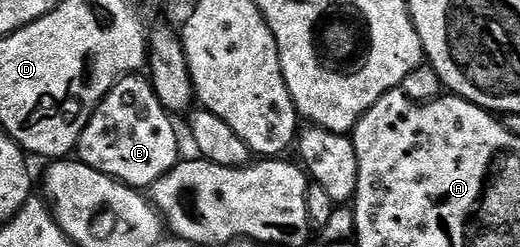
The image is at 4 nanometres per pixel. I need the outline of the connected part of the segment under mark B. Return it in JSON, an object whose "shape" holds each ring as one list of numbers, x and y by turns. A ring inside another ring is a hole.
{"shape":[[144,74,127,75,93,110,91,121,87,121,81,140,77,142,76,158,99,173,118,179,127,187,149,189,182,158,173,119]]}

